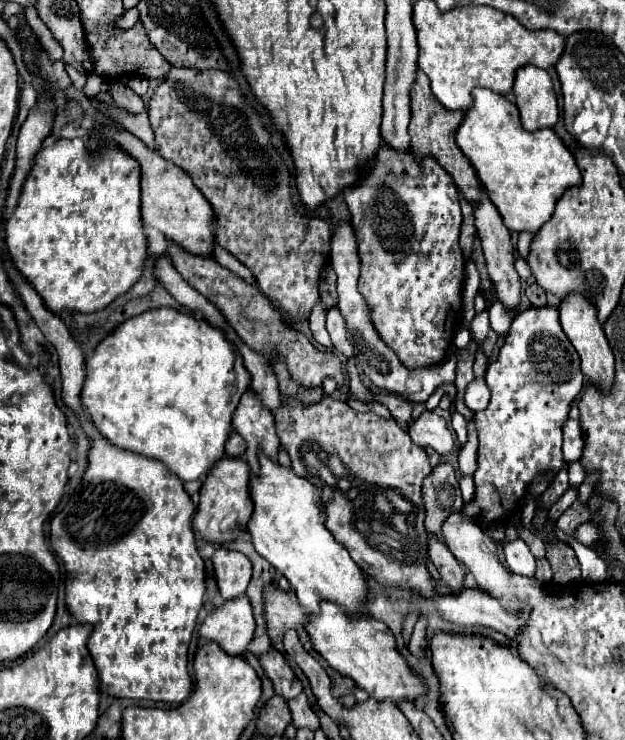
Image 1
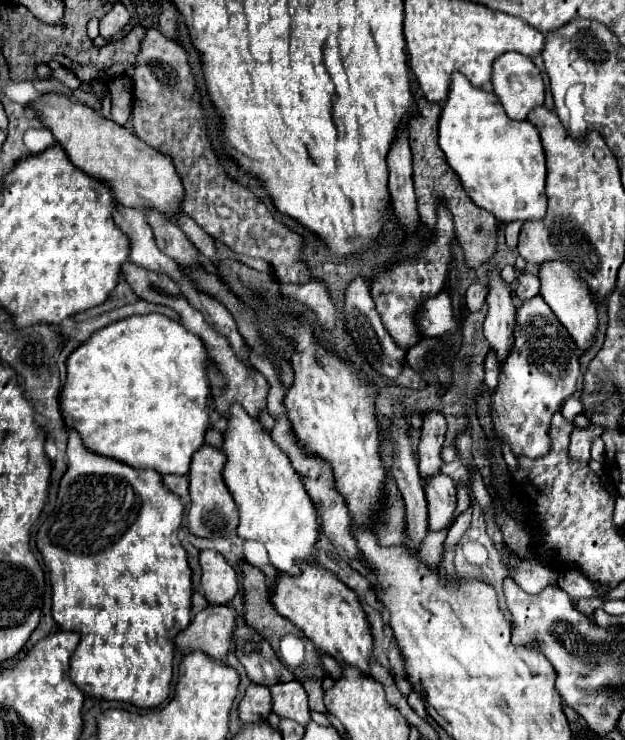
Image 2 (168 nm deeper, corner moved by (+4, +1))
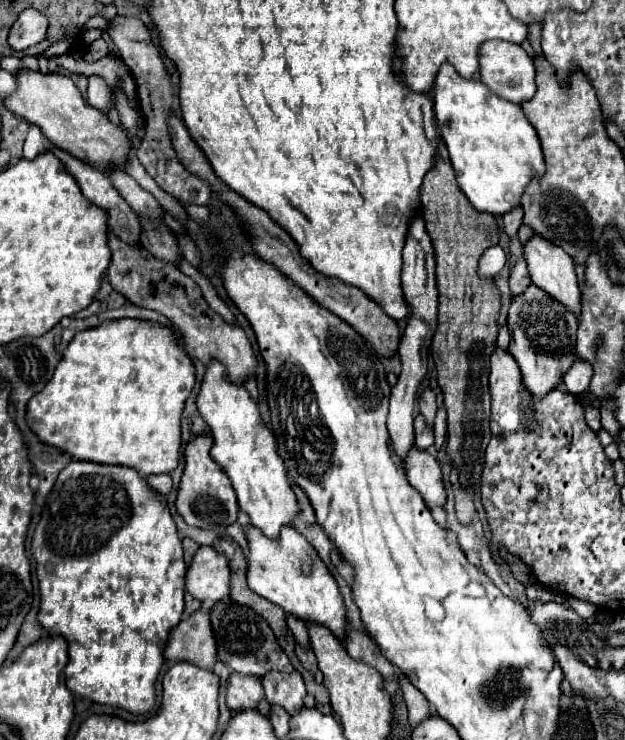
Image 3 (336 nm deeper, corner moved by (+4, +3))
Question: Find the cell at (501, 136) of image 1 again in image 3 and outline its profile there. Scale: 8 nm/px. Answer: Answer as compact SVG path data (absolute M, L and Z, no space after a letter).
M443 64L435 76L433 102L459 188L473 208L501 216L519 206L529 180L545 172L537 130L527 122L521 106L513 106L513 102L491 94L475 78L461 78L451 64Z

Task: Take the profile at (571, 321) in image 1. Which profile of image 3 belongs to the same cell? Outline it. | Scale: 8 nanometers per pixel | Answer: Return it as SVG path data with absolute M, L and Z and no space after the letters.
M533 234L523 244L523 258L527 262L531 282L535 286L539 286L541 290L545 290L551 298L555 298L557 302L561 302L563 306L567 306L569 310L573 310L579 316L581 290L579 290L579 282L577 282L577 274L575 274L575 266L573 266L571 256L563 248L555 246L553 242L547 242L547 238L539 238L539 234Z

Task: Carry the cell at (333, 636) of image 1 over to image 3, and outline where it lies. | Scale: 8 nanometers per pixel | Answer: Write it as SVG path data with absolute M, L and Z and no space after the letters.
M245 524L243 532L249 544L245 554L249 588L255 594L281 606L289 614L329 628L339 640L343 640L347 630L345 604L335 578L329 574L327 566L321 562L311 544L293 526L283 526L279 538L267 538L259 534L259 530L255 530L251 524Z

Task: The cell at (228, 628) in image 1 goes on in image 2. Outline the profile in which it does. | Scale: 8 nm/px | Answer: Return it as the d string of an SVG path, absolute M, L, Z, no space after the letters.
M209 604L191 620L191 624L183 632L177 634L175 644L179 650L203 650L207 656L223 662L231 646L235 620L235 608Z

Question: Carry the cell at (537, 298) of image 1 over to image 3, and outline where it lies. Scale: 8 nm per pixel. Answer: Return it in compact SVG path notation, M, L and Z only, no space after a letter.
M519 258L511 270L511 276L509 276L509 288L513 292L513 296L521 294L527 286L531 284L529 280L529 272L527 272L527 264L523 258Z

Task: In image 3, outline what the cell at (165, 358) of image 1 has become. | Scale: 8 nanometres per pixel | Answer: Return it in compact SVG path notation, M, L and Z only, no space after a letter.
M131 318L101 322L99 326L95 326L91 330L83 330L83 332L75 334L73 342L65 348L63 358L61 358L51 382L47 382L47 386L39 394L35 394L35 398L29 400L29 404L27 404L27 424L29 424L29 428L33 430L33 434L37 436L39 442L43 442L47 446L53 446L53 448L59 448L61 452L69 454L75 460L95 462L95 464L121 464L121 466L129 466L129 468L137 470L141 476L165 474L165 472L173 472L177 468L177 464L179 464L181 412L183 412L185 398L193 390L193 384L195 384L195 368L193 368L187 352L183 350L183 346L179 342L175 342L173 332L169 328L153 324L153 322L131 320Z

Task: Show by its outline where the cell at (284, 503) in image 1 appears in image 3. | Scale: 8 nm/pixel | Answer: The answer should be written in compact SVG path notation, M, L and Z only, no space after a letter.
M211 360L207 366L195 404L213 436L211 458L229 476L239 508L265 536L277 538L281 526L291 524L299 508L287 480L285 462L277 454L277 442L271 430L263 424L257 404L251 400L245 386L229 380L225 366L217 360Z

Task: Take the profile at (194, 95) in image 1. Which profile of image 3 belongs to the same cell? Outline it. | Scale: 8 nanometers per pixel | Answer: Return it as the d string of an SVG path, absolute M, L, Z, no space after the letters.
M115 16L107 22L105 32L111 36L111 40L115 42L115 46L119 48L119 56L121 60L129 66L135 82L137 82L137 100L141 106L141 112L145 116L145 124L147 124L147 134L143 138L143 142L139 144L135 156L139 158L139 162L143 164L143 168L153 176L153 180L159 184L159 188L163 188L167 194L181 198L189 204L197 204L197 206L207 206L211 190L207 186L207 182L203 182L201 178L189 174L187 170L183 170L183 164L179 162L171 140L169 140L169 130L167 130L167 114L169 114L169 106L173 102L173 92L171 92L171 80L165 74L165 66L163 66L163 58L159 54L159 48L151 42L151 32L149 28L143 26L141 20L137 18L123 18L123 16Z

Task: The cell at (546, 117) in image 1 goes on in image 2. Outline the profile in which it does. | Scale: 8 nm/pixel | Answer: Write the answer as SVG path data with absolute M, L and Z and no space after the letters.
M505 52L493 64L493 92L501 100L507 116L513 120L527 120L527 114L545 102L545 86L539 68L533 64L531 58L519 52Z

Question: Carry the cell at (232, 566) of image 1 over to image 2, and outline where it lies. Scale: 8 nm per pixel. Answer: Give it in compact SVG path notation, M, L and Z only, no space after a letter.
M203 550L201 556L201 586L209 604L227 604L237 594L237 572L217 550Z

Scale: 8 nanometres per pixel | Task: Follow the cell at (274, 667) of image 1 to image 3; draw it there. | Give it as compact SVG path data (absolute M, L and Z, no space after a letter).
M229 600L229 602L215 602L209 614L211 614L211 626L217 642L217 658L225 666L241 674L253 674L257 678L263 678L271 670L293 672L293 666L287 654L277 644L267 620L259 616L255 610L247 606L239 606L237 602Z

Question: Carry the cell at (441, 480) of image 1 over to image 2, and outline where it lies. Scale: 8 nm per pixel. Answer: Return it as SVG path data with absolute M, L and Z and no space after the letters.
M437 410L425 412L423 428L421 428L421 442L419 442L419 474L421 480L431 480L431 476L437 476L441 472L441 448L445 438L445 418Z

